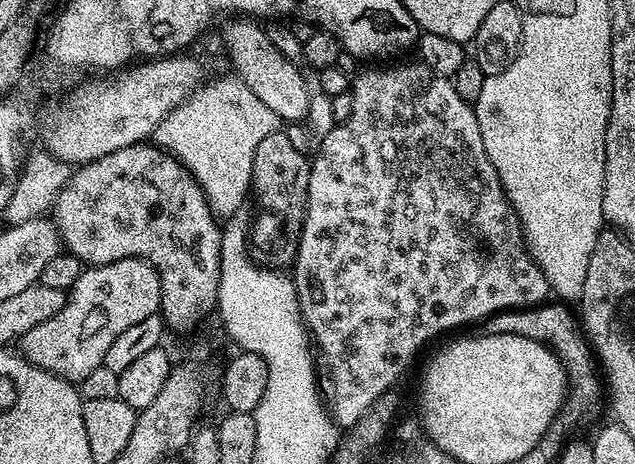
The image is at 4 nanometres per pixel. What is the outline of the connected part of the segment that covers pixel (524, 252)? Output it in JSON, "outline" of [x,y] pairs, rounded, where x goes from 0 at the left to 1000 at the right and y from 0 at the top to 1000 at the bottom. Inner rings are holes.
{"outline":[[[663,136],[652,138],[616,140],[611,149],[573,147],[551,177],[553,237],[546,254],[542,261],[539,254],[524,274],[524,282],[518,282],[518,291],[507,295],[488,341],[483,453],[477,466],[477,496],[461,565],[461,603],[477,696],[499,746],[501,767],[506,778],[509,767],[515,784],[506,795],[506,847],[512,858],[512,879],[521,892],[521,905],[535,920],[562,912],[597,851],[624,836],[628,810],[646,791],[647,776],[658,765],[660,750],[671,735],[721,700],[735,700],[740,692],[759,694],[776,675],[791,675],[794,666],[828,666],[854,657],[865,640],[858,593],[836,554],[817,468],[811,448],[798,435],[789,386],[764,325],[764,308],[757,308],[757,274],[751,274],[751,248],[743,220],[726,213],[706,168],[691,166]]]}

